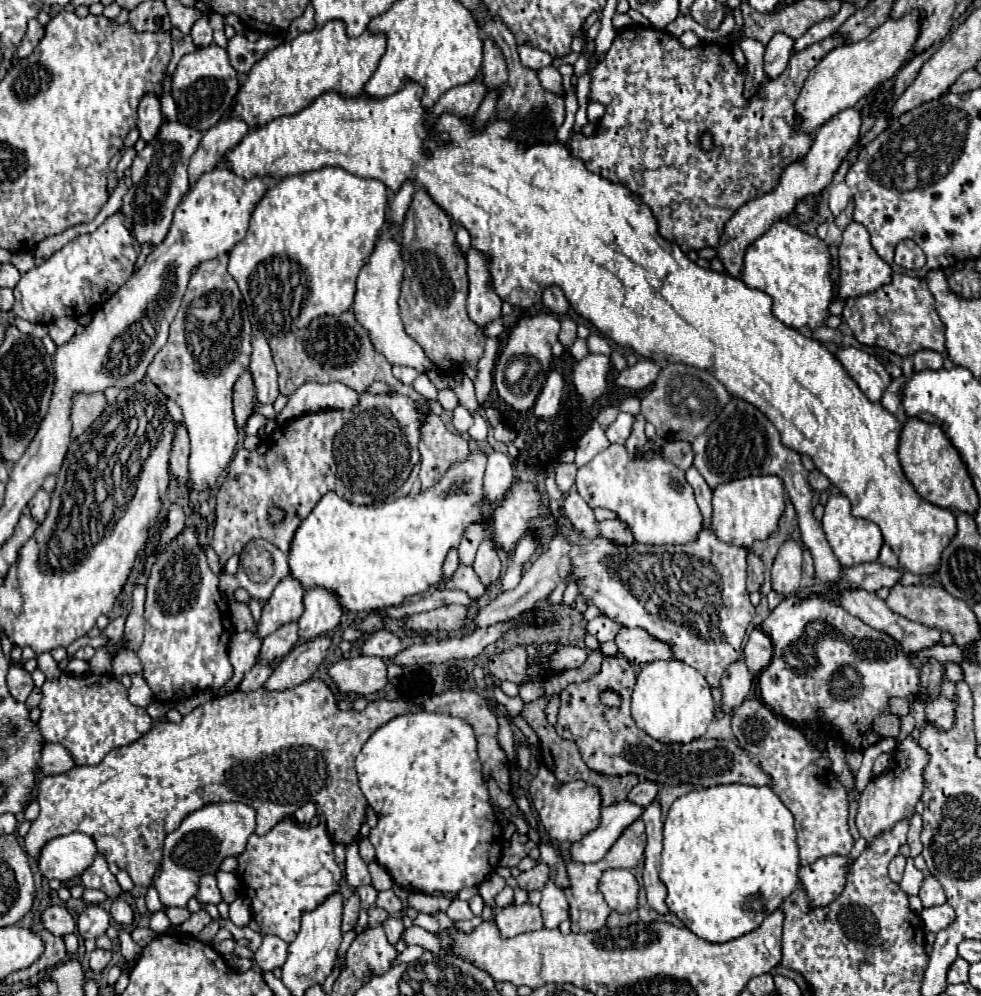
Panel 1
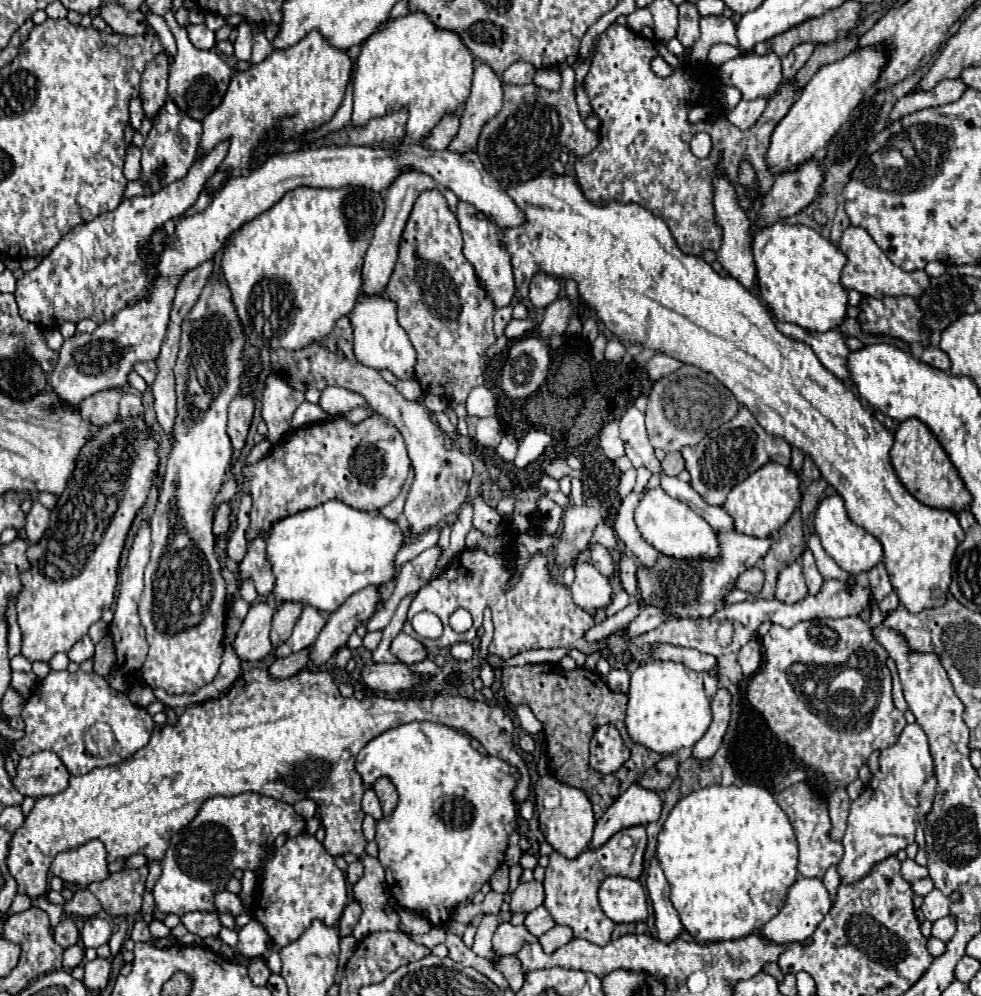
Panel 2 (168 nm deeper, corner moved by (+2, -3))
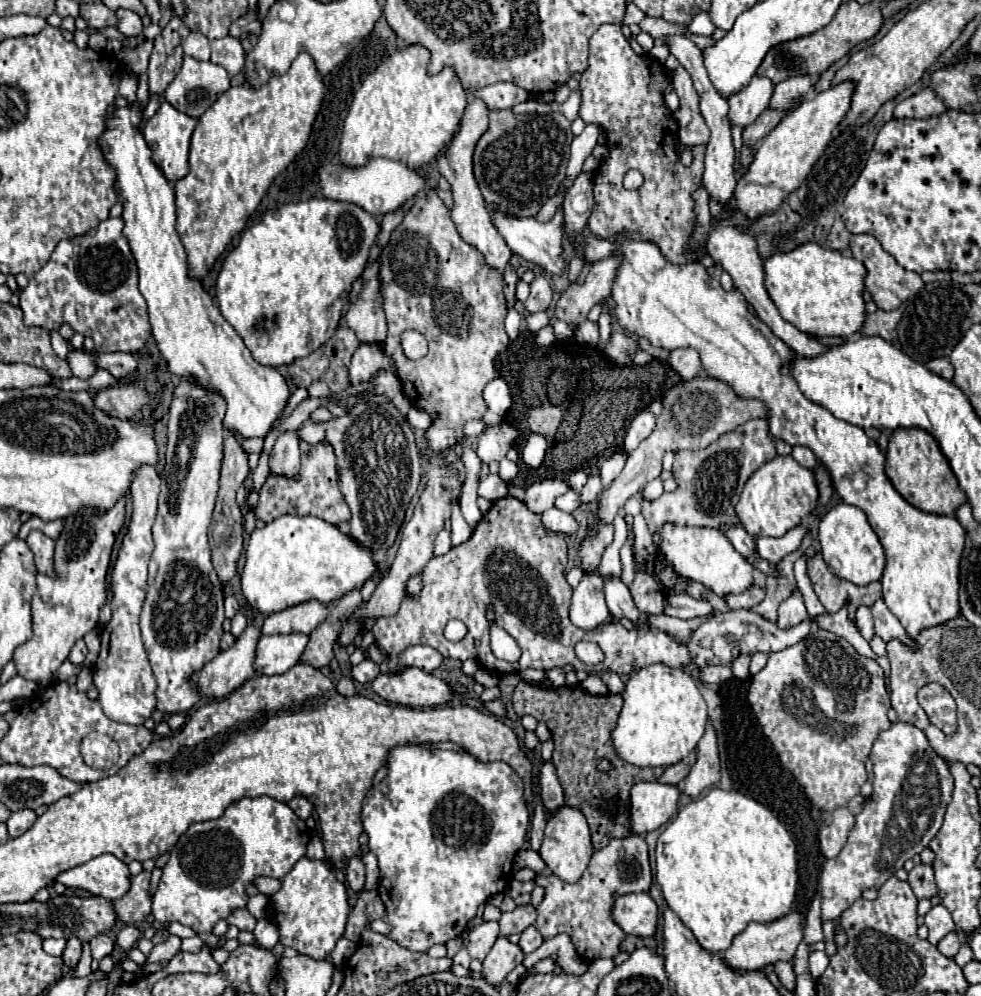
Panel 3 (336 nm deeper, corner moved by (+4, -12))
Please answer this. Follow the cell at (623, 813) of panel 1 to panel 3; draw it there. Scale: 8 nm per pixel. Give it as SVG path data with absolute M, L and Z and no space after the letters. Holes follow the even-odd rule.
M638 782L632 788L630 824L634 834L648 834L666 824L678 810L680 788L674 784Z

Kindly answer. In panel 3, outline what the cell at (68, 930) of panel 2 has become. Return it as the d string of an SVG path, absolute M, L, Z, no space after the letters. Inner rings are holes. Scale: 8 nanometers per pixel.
M74 936L74 938L68 940L68 946L66 946L64 954L62 954L62 960L64 960L64 964L66 964L68 968L76 968L80 956L82 956L82 942Z

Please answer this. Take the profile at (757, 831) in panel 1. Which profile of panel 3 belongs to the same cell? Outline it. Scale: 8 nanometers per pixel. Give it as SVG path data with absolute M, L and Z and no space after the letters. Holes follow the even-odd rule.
M712 788L706 796L698 798L698 800L692 800L688 806L684 806L676 818L666 826L666 830L660 834L658 838L658 846L656 846L656 878L658 878L658 884L662 888L662 894L670 906L670 910L684 922L686 928L690 928L696 936L696 940L700 942L700 946L712 954L722 954L726 952L726 948L730 948L732 944L732 938L736 934L740 934L750 922L762 922L762 924L768 924L768 922L774 922L774 920L780 920L782 916L786 916L792 908L792 902L796 898L796 888L798 888L798 858L796 858L796 844L794 840L790 838L788 830L784 828L784 824L768 810L764 808L760 802L736 792L736 790L720 790L720 788Z

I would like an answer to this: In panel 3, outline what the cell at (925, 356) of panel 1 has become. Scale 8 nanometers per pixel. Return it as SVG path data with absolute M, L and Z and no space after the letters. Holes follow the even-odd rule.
M934 358L926 364L926 368L930 368L932 372L936 372L938 376L942 376L946 380L952 380L952 376L954 376L954 366L950 364L948 358Z

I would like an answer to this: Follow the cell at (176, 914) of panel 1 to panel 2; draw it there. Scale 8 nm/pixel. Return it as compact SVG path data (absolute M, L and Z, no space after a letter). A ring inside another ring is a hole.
M188 913L182 917L182 925L186 925L186 929L202 939L206 937L218 937L220 935L220 921L216 917L216 913Z

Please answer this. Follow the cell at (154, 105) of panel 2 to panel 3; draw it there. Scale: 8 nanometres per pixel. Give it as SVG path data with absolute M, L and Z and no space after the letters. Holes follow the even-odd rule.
M172 16L162 34L154 38L154 50L150 54L148 66L150 94L164 94L170 80L174 80L178 68L182 66L182 42L188 34L190 30L186 28L186 24L178 16Z

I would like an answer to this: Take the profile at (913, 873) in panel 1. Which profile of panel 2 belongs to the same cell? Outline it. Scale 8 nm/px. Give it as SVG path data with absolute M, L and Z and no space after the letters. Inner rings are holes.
M924 877L924 879L916 881L916 883L910 883L910 887L912 887L914 895L926 897L926 895L928 895L928 893L934 889L934 883L932 883L932 879L930 879L930 877Z

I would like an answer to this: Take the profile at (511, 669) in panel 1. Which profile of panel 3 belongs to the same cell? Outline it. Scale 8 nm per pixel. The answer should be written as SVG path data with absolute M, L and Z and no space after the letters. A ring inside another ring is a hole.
M522 680L514 690L512 702L516 712L526 712L536 720L546 722L546 726L550 728L552 740L556 744L552 760L556 764L558 778L566 794L566 806L572 806L586 816L592 832L594 850L604 848L612 838L630 836L630 788L640 780L660 778L664 770L661 767L638 768L626 764L614 752L610 734L622 710L622 696L590 696L580 686L566 686L562 690L556 690ZM602 758L610 760L610 772L598 770L598 760Z

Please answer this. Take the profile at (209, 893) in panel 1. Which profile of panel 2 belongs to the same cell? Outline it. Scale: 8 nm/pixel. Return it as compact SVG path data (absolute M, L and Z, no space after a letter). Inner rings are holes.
M216 891L216 895L214 895L214 907L216 907L216 911L230 913L230 915L244 913L244 907L242 907L238 895L228 893L228 891Z

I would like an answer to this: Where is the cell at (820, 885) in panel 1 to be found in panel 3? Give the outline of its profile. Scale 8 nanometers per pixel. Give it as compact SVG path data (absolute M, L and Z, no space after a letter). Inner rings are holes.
M790 912L772 924L752 922L752 924L748 924L748 928L744 932L734 936L732 946L724 952L724 964L728 968L748 972L748 970L760 970L778 960L792 960L798 944L802 942L802 934L804 934L804 922L798 912Z

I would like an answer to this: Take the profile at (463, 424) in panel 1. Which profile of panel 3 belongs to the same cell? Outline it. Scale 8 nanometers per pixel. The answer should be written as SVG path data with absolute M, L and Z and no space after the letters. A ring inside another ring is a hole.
M496 378L492 380L486 388L484 388L484 400L488 404L486 414L482 416L482 420L486 422L486 426L494 426L502 420L502 416L506 414L506 410L512 404L512 396L510 396L510 388L506 384L504 378Z

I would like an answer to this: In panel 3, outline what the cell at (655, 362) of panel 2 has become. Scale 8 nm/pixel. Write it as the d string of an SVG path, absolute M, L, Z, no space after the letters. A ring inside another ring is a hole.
M678 348L670 354L668 364L682 376L682 380L692 380L702 372L700 354L694 348Z

